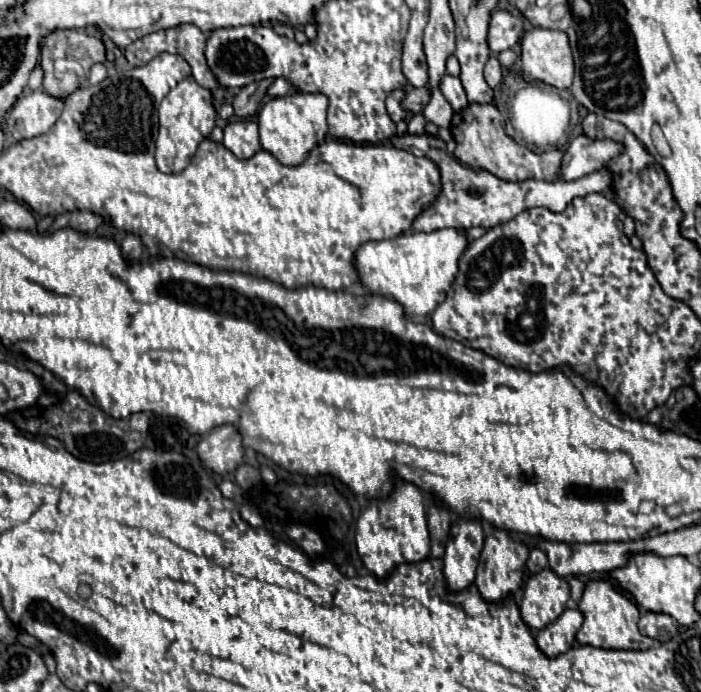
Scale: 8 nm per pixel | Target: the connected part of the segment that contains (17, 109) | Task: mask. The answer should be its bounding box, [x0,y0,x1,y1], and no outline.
[7,92,63,142]

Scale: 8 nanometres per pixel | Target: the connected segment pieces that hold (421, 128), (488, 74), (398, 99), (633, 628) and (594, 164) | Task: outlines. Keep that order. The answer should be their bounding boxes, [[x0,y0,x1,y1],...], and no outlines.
[[409,114,425,134],[485,54,503,88],[387,90,407,122],[577,578,657,650],[563,134,623,180]]

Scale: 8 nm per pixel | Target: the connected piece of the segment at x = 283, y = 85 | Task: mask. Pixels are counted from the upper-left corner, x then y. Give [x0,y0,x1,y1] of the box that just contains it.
[267,78,291,98]

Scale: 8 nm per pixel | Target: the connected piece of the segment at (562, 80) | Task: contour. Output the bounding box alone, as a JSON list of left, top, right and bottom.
[521,28,573,88]

